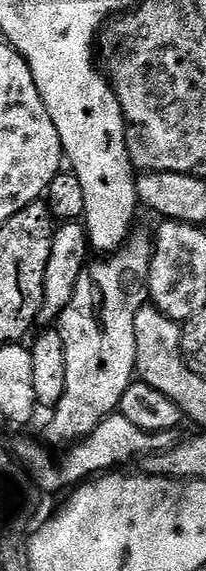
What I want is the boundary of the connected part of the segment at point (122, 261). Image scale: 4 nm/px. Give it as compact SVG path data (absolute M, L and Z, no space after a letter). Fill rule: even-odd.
M132 230L127 236L127 242L119 250L110 252L106 257L96 258L99 259L96 263L91 261L86 264L69 305L65 305L59 314L57 330L61 333L61 341L65 341L65 397L61 397L61 401L50 412L51 420L47 423L48 444L67 445L84 439L105 417L119 411L119 402L121 397L125 397L125 389L129 389L136 378L135 318L149 299L147 278L153 250L152 232L139 230Z

